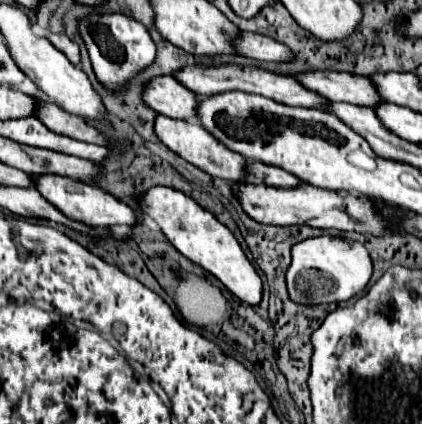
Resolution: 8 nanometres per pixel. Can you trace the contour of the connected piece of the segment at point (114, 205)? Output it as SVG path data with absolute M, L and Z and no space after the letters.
M35 177L35 181L39 181L37 191L51 205L55 205L59 211L63 211L69 219L81 221L91 227L105 227L105 229L111 229L115 225L133 227L137 223L137 215L129 205L125 205L123 201L115 199L113 195L109 195L97 187L91 187L91 185L75 181L75 179L65 179L65 177Z

